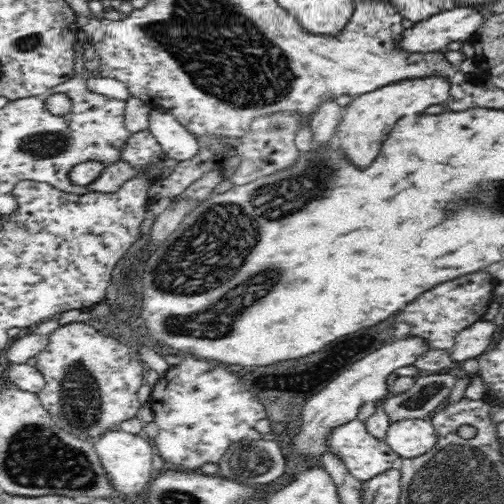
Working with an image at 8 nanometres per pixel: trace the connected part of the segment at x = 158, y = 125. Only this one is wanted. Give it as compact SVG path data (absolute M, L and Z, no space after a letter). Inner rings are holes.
M150 109L148 120L148 129L156 137L166 156L180 162L190 160L198 154L200 141L168 111Z

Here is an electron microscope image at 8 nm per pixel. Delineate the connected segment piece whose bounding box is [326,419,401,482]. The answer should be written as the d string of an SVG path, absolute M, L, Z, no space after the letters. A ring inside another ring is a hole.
M358 419L330 430L328 446L326 446L326 452L328 451L336 453L342 459L342 463L348 467L348 472L352 473L361 482L369 481L378 474L394 468L394 462L401 457L392 450L388 443L368 433L365 423L358 421Z

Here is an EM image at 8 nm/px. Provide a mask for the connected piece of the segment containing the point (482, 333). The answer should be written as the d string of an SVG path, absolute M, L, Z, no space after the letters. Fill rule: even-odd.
M480 320L461 330L455 338L451 358L456 362L464 362L477 358L486 352L492 342L496 325L494 320Z

